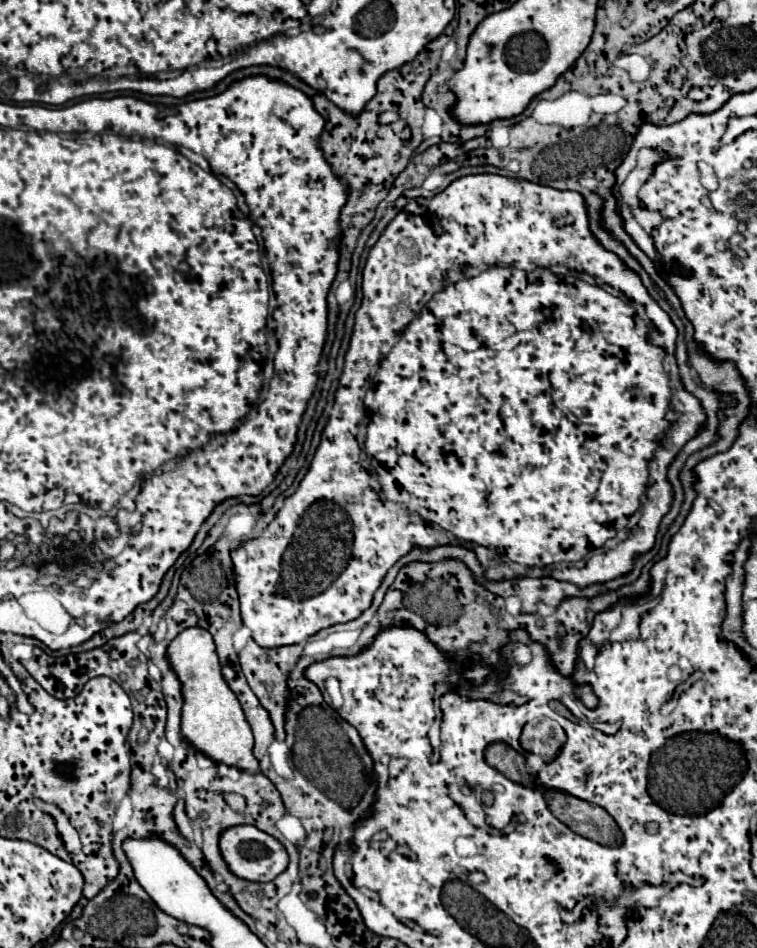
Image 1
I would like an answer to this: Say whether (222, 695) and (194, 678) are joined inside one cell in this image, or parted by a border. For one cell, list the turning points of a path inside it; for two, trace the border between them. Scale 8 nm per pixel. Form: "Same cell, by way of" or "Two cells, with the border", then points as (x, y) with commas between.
Same cell, by way of (208, 684)

